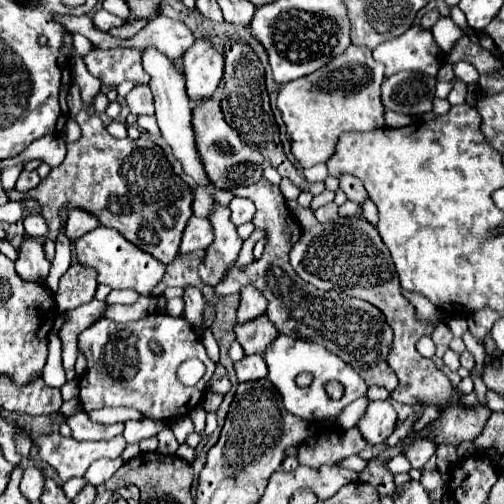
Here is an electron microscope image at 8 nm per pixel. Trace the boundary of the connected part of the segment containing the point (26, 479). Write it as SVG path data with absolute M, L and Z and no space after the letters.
M30 466L30 468L24 470L22 482L20 482L20 490L22 490L22 494L30 502L40 500L40 496L42 496L42 484L44 484L44 476L40 474L40 470L36 470L34 466Z

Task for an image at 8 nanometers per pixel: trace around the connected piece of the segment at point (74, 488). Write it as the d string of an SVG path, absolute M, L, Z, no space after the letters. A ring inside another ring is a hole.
M74 478L74 480L68 480L68 482L64 482L64 492L66 492L66 496L72 500L78 492L80 492L80 488L84 486L86 482L84 482L84 478Z

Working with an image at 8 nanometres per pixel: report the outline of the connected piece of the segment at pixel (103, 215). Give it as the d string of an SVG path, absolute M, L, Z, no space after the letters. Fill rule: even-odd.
M72 58L72 78L74 84L80 86L82 90L82 100L84 100L84 110L76 116L76 122L82 128L82 136L78 142L68 144L68 154L66 160L58 166L52 168L50 176L46 180L42 180L34 190L20 194L16 190L10 190L8 196L10 200L22 200L22 198L36 198L42 204L42 216L48 224L48 234L56 236L58 228L60 228L60 218L58 218L58 210L64 202L70 202L70 206L78 206L82 210L88 210L90 214L94 214L100 224L116 228L128 242L132 242L134 246L142 248L144 252L152 254L154 258L158 258L162 264L172 264L174 258L178 256L178 248L180 248L180 238L182 238L182 230L188 222L188 218L192 216L192 190L184 184L182 178L178 178L172 172L172 166L168 164L164 152L160 146L156 146L152 140L140 136L138 140L118 140L114 136L110 136L106 132L106 126L102 124L102 120L98 116L88 116L86 106L94 100L94 96L100 90L100 80L94 78L84 60L82 58Z

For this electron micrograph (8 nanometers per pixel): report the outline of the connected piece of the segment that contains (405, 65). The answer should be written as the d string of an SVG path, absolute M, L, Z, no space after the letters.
M412 26L402 36L380 44L372 56L386 66L386 76L402 70L436 76L446 62L446 54L438 48L432 32L420 26Z

